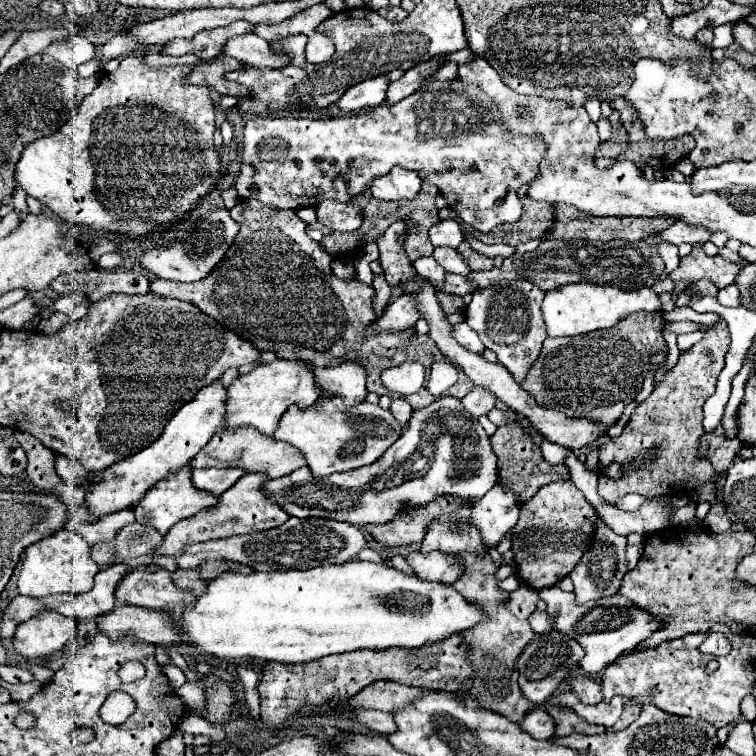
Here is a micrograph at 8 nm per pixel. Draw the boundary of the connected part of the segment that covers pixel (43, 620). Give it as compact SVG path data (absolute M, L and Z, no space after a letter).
M44 611L44 615L38 615L36 619L22 623L16 629L12 643L18 655L26 659L40 659L64 649L64 645L70 641L74 633L74 619L54 611Z

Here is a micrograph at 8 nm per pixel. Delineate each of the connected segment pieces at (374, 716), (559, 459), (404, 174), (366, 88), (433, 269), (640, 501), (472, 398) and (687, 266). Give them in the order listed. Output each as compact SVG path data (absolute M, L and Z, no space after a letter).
M354 711L356 721L360 721L362 725L366 725L370 731L380 733L380 735L390 735L398 729L398 725L394 723L394 715L392 713L384 713L384 711Z
M544 439L542 455L544 455L544 459L546 459L550 465L564 463L566 453L570 453L570 451L566 451L566 447L558 447L558 445L554 445L554 443L550 443L550 441L546 441L546 439Z
M394 167L390 173L378 177L370 185L370 193L374 199L380 201L402 201L402 199L414 199L420 191L420 177L414 175L414 171Z
M386 75L366 79L362 83L350 87L350 91L346 91L346 95L342 95L342 99L338 99L336 107L342 111L360 111L360 109L378 107L378 105L382 105L382 101L386 97L386 87L388 87Z
M422 257L422 259L414 261L412 265L414 265L414 269L416 269L422 277L426 277L426 279L430 279L430 281L434 281L434 283L444 283L446 271L444 271L432 257Z
M630 493L630 495L622 497L622 499L616 503L616 507L618 507L618 509L622 509L622 511L636 511L636 509L640 509L646 501L648 501L648 499L646 499L644 495Z
M474 387L464 399L462 399L462 405L464 409L474 417L478 419L480 415L486 415L496 403L496 397L488 391L484 391L482 387Z
M694 247L690 255L680 259L680 265L676 271L670 273L670 279L674 283L678 281L698 281L698 279L710 279L718 287L728 287L738 275L738 265L722 259L720 255L706 255L700 247Z

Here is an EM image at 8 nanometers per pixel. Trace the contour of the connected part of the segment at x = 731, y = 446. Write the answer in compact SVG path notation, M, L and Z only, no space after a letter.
M702 435L700 443L708 445L708 455L704 459L708 459L718 473L722 473L730 467L730 463L734 461L738 449L742 447L742 443L738 439L724 439L722 435L720 437Z

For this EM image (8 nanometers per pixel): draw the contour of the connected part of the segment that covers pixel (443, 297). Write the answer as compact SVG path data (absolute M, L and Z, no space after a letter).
M440 289L436 291L436 295L438 295L438 301L440 301L444 313L462 313L464 311L464 299L462 297L440 291Z

